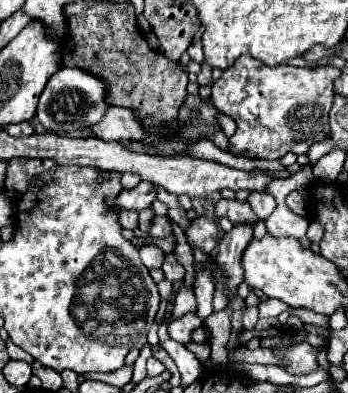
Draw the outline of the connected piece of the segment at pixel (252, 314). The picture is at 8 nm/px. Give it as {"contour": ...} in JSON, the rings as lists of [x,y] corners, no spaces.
{"contour":[[[248,306],[247,312],[245,312],[245,316],[243,316],[243,328],[245,328],[245,330],[253,330],[258,319],[258,307]]]}

